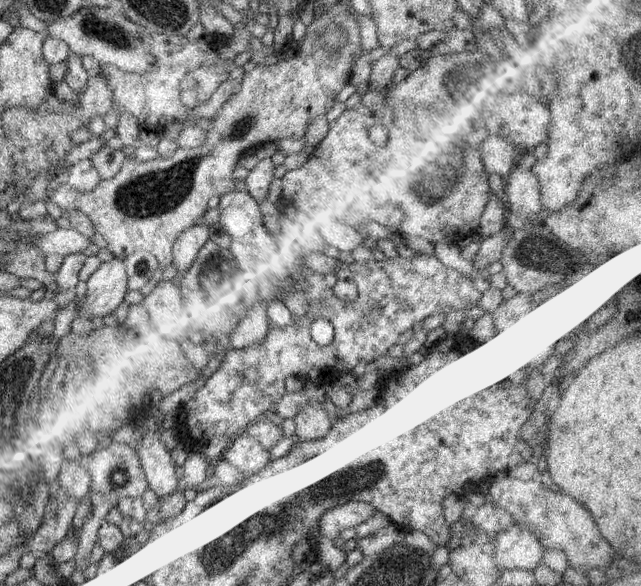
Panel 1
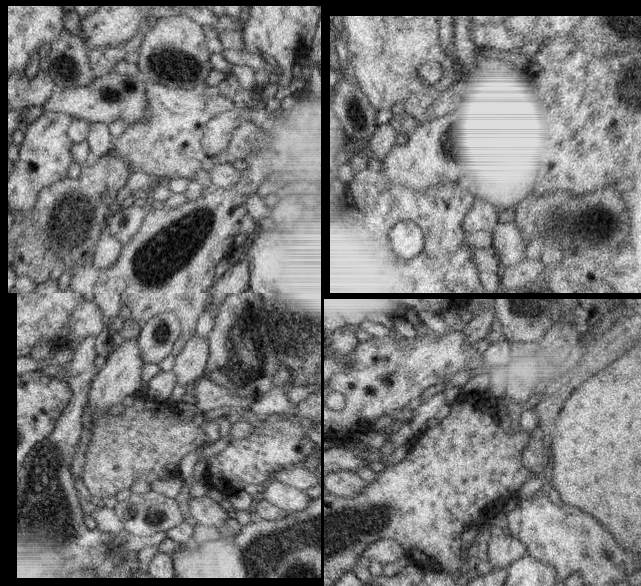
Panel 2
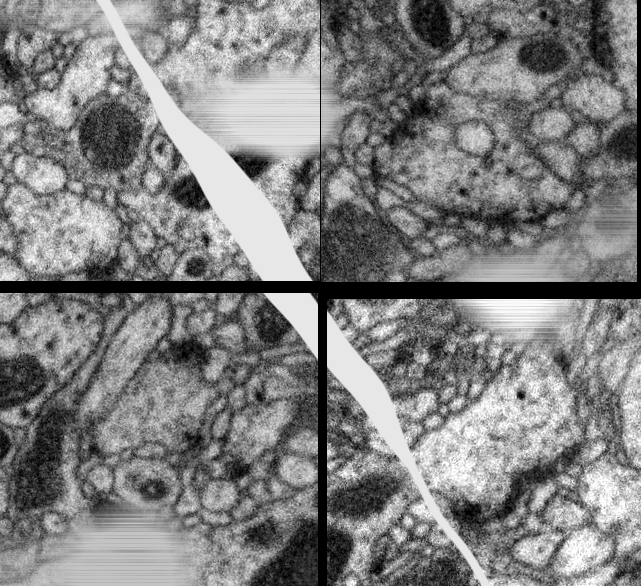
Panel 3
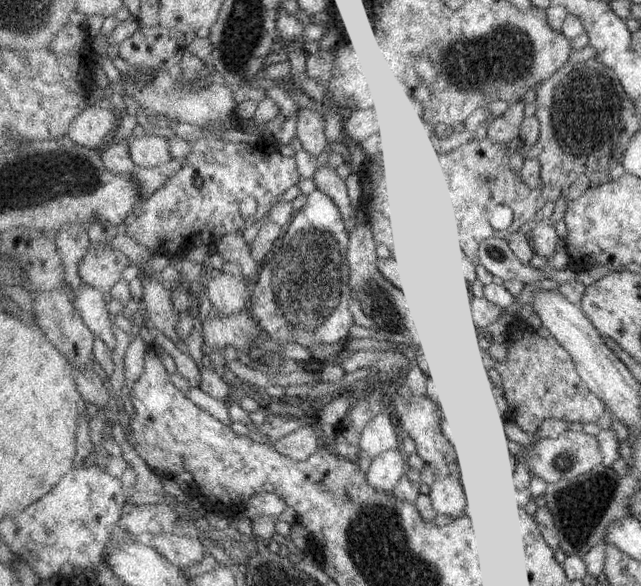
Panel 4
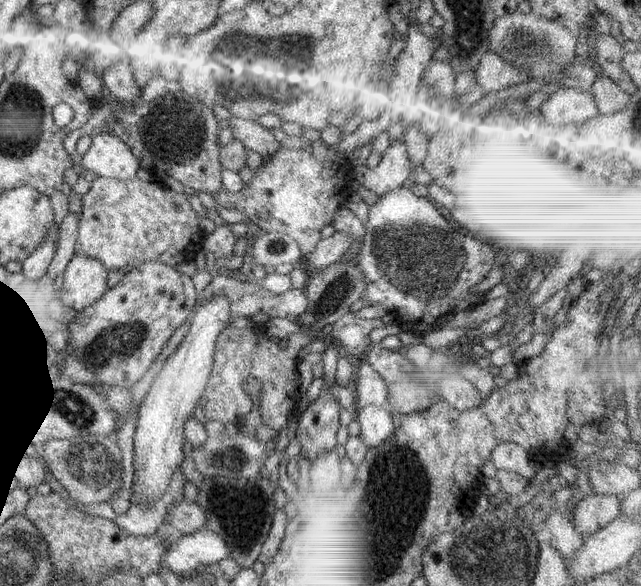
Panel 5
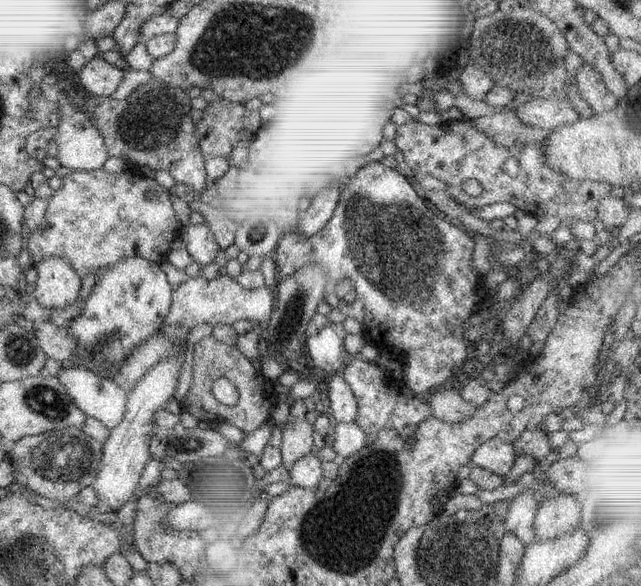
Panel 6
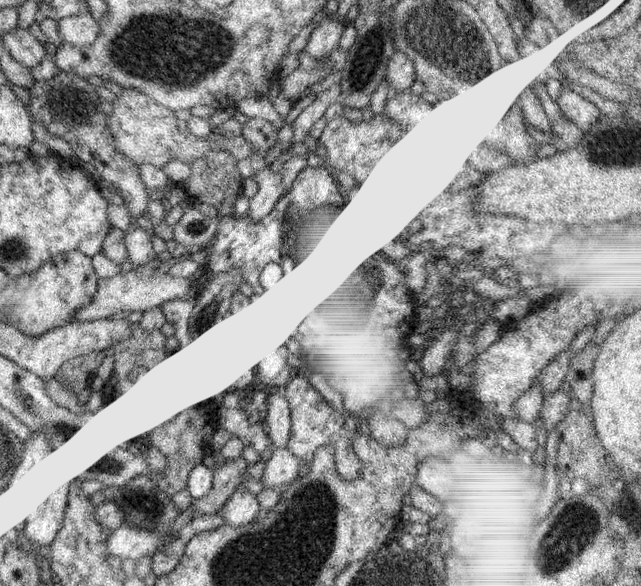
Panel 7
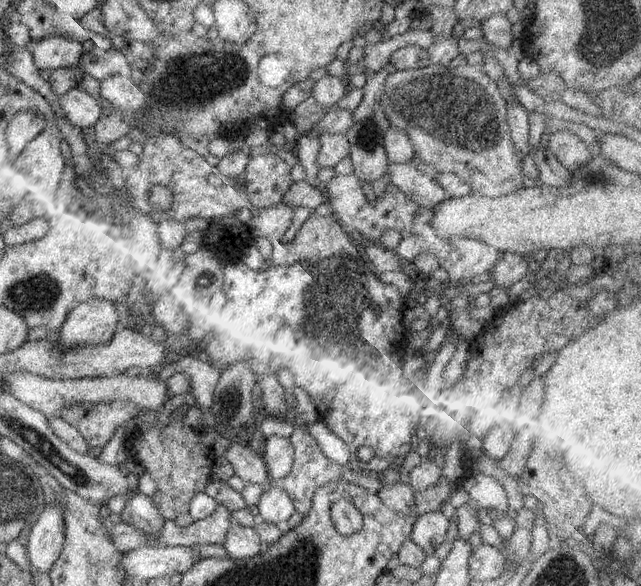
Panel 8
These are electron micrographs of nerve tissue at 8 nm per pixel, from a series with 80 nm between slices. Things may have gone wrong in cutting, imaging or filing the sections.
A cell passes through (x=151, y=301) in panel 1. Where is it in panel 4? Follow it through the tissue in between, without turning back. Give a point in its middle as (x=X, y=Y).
(x=390, y=270)

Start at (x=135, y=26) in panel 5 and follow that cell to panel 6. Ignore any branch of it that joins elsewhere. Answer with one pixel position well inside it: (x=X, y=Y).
(x=102, y=22)

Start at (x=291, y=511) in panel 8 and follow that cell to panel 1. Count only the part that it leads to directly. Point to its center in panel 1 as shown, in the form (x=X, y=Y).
(x=244, y=454)

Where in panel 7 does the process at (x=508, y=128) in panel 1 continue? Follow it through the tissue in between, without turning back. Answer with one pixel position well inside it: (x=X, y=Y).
(x=578, y=110)

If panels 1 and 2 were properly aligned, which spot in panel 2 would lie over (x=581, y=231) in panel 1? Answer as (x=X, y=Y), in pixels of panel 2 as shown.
(x=571, y=279)

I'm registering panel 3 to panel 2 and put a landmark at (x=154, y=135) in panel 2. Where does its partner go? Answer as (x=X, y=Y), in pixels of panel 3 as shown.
(x=211, y=54)

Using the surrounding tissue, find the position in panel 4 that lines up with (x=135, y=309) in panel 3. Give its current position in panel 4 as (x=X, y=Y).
(x=555, y=286)

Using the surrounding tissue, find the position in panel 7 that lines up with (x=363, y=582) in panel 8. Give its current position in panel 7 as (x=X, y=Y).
(x=376, y=531)

